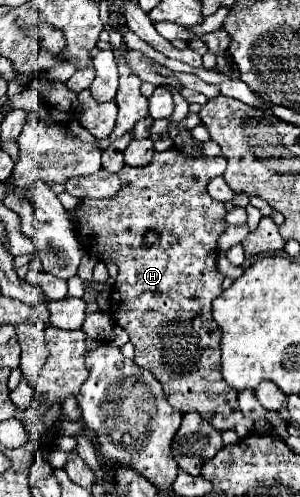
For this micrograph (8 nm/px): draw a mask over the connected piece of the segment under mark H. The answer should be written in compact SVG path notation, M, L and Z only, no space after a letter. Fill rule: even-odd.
M168 149L164 153L154 153L152 157L152 163L146 165L146 167L130 167L130 165L124 165L122 171L120 171L120 181L122 181L122 189L114 195L114 197L108 197L108 199L90 199L90 201L80 201L76 205L76 209L68 211L70 215L70 221L74 223L76 227L76 233L78 233L78 239L80 243L84 245L86 253L92 255L92 251L96 251L96 255L100 259L110 259L112 263L118 265L120 273L116 277L116 283L114 283L114 289L110 293L110 313L112 313L112 319L116 321L116 325L120 325L128 335L130 335L130 341L134 343L136 347L136 357L134 361L142 367L142 369L148 369L150 373L154 373L154 377L162 383L162 389L166 393L166 399L168 403L178 409L180 413L188 413L188 411L198 411L202 415L204 421L210 421L210 425L214 425L216 429L224 431L224 429L232 429L234 433L238 435L250 435L254 433L254 421L246 419L238 407L238 391L234 391L232 387L226 385L226 381L222 381L222 375L220 375L220 333L218 333L218 325L214 323L212 319L212 301L222 293L222 281L224 281L224 275L218 273L216 269L216 257L218 257L218 247L216 247L216 241L218 237L224 233L224 229L228 227L226 223L226 209L224 209L224 203L220 201L214 201L208 191L206 191L206 185L212 177L218 177L222 175L226 169L226 159L224 157L182 157L182 153L178 153L178 149ZM146 229L156 229L160 233L160 241L156 245L150 245L150 247L144 247L142 245L142 233Z

